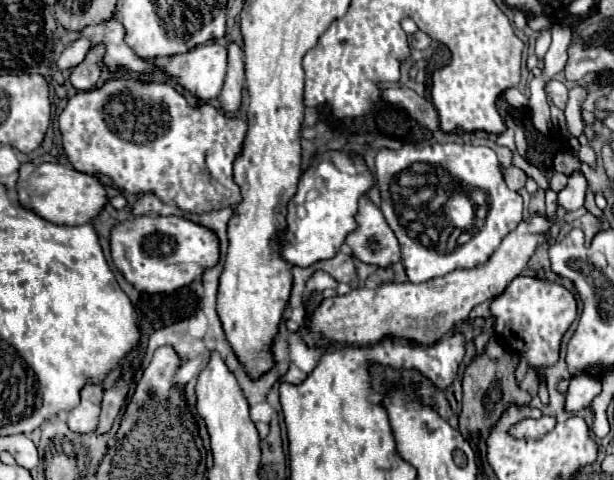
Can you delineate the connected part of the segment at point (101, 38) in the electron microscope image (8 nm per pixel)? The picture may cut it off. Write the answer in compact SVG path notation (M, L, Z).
M117 18L107 20L103 24L87 26L81 32L81 36L91 42L91 48L95 48L99 44L105 46L103 64L107 66L107 70L111 74L135 74L135 76L143 76L143 74L151 74L153 68L155 68L153 62L143 60L141 56L137 56L125 44L125 28L123 28L121 20L117 20Z

